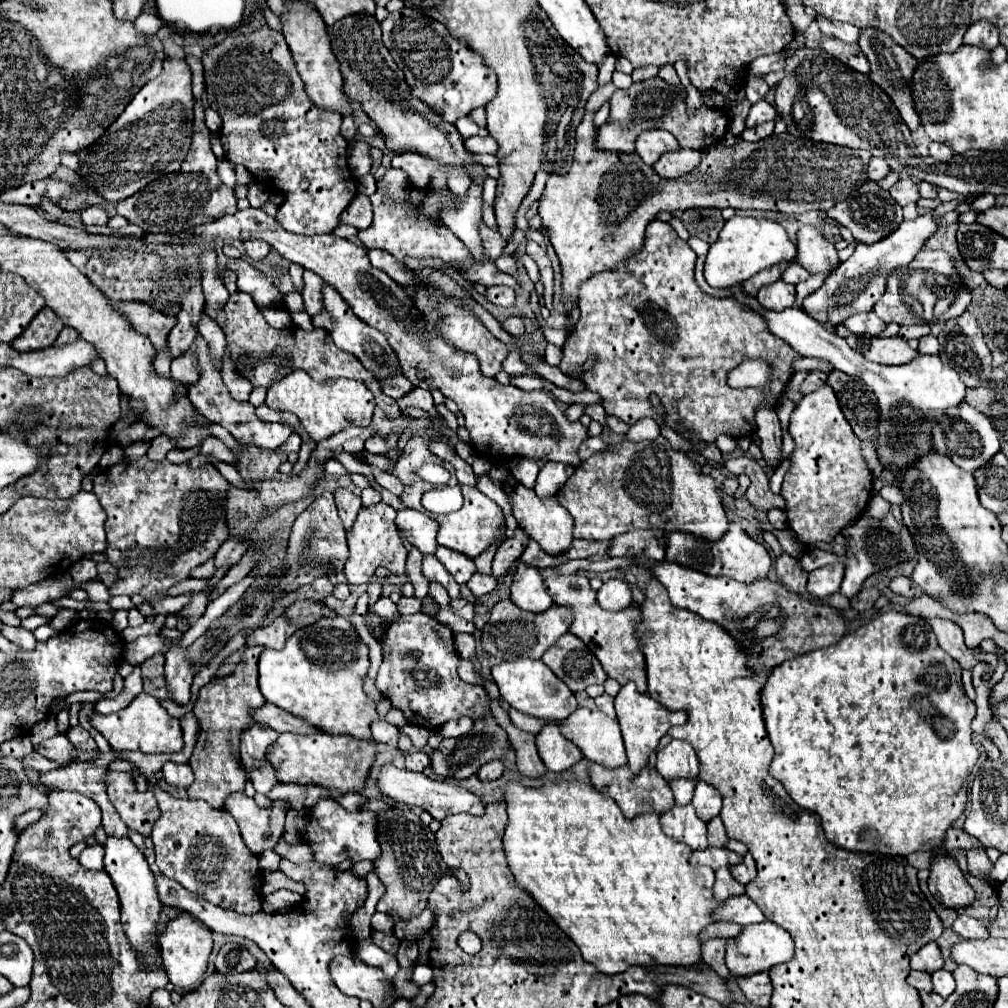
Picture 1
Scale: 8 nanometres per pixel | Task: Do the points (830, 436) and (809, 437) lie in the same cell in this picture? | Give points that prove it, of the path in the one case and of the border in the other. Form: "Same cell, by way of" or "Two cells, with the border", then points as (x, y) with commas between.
Same cell, by way of (821, 430)

